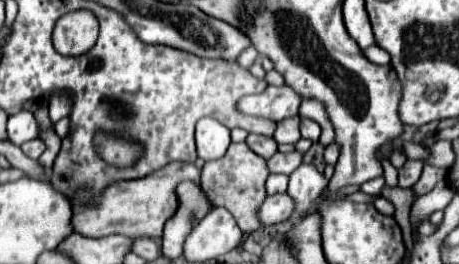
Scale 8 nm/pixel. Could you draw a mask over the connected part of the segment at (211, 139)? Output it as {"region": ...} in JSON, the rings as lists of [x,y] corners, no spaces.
{"region":[[[211,117],[199,119],[195,129],[195,139],[197,139],[197,155],[205,161],[219,159],[231,145],[229,129]]]}

